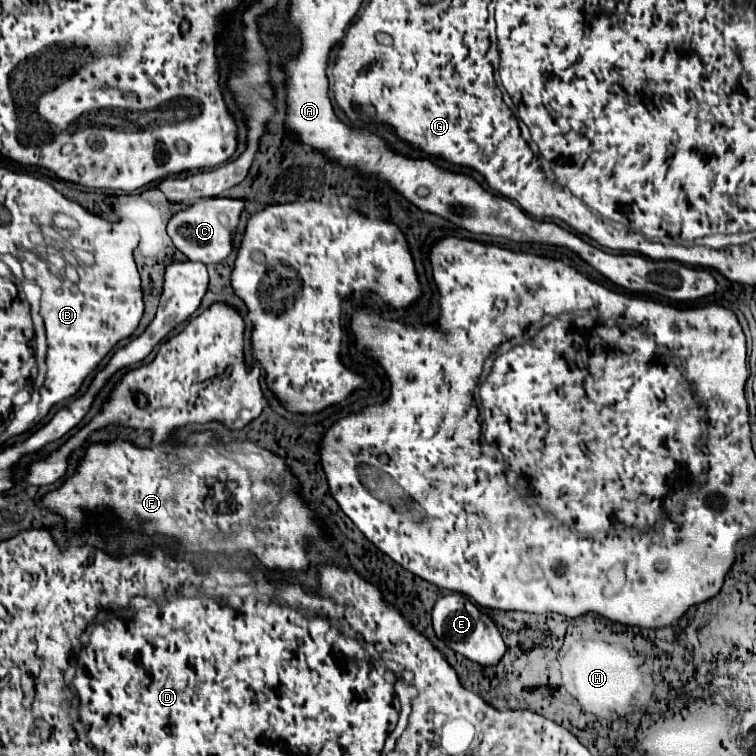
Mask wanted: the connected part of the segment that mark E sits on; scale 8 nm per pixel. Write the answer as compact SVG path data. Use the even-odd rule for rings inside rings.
M460 594L442 596L434 604L434 610L432 610L432 626L434 626L434 634L448 648L452 648L456 654L462 654L480 666L496 666L506 652L506 644L504 644L496 624L490 620L488 614L484 614L466 596L460 596Z

